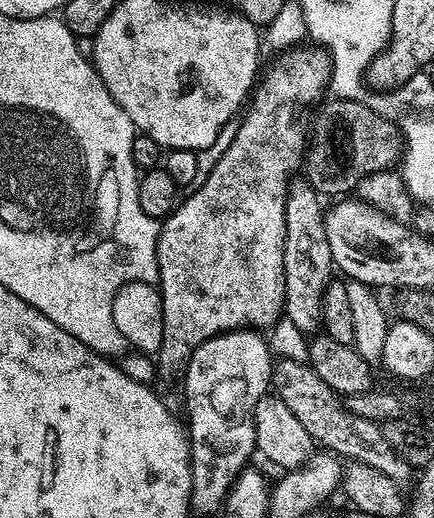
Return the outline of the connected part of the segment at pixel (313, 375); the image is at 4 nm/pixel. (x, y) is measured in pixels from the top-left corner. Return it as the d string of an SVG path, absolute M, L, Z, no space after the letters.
M276 360L271 371L271 389L274 396L281 403L285 403L286 407L293 411L298 422L309 431L309 435L316 446L322 447L324 450L330 451L332 454L338 455L343 459L369 463L369 467L377 467L377 471L385 471L385 475L390 477L396 479L402 478L401 475L405 472L403 460L399 458L395 448L389 443L389 439L385 439L382 428L369 419L363 419L347 411L343 406L340 394L335 393L333 387L329 387L329 383L325 383L325 379L321 379L321 375L317 375L317 371L311 368L310 364Z

